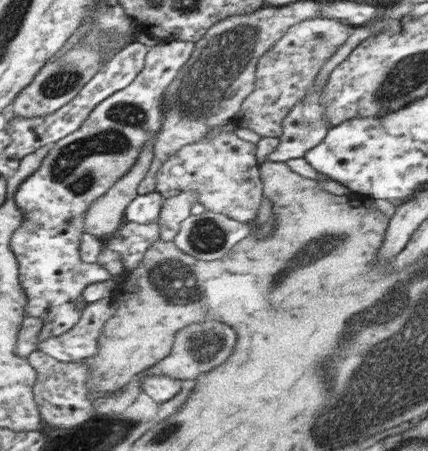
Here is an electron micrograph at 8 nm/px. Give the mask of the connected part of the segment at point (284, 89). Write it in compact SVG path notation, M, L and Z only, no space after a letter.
M307 19L289 27L289 31L259 57L257 63L257 81L251 95L247 95L243 103L243 111L239 115L239 127L251 129L259 137L281 137L283 135L283 119L307 93L313 85L317 73L327 63L327 59L345 43L345 39L355 31L351 25L341 25L335 19Z

